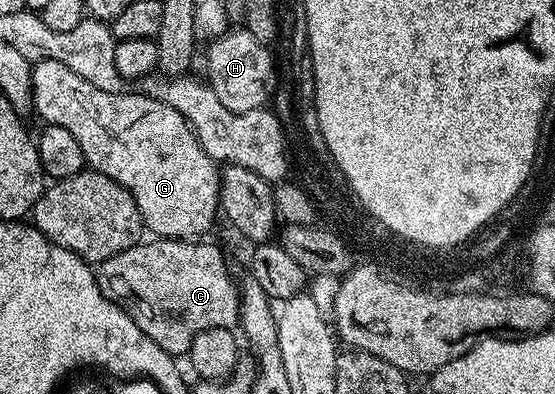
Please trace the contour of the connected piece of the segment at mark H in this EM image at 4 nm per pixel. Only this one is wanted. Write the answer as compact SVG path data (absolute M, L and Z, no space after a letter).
M244 27L225 31L221 36L214 39L208 46L209 53L205 56L205 68L209 71L207 83L215 90L215 98L227 106L227 110L232 112L246 112L256 108L266 107L273 96L273 87L277 84L277 68L273 65L273 56L268 51L266 45L260 44L258 40Z

